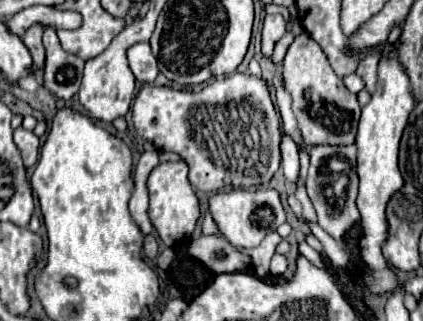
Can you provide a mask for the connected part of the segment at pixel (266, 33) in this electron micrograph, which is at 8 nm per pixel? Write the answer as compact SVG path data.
M268 14L264 18L264 30L262 30L262 54L270 56L274 50L274 44L284 36L286 22L282 14Z

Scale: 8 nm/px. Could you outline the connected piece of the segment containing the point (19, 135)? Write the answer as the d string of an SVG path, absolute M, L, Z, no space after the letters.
M18 128L14 142L16 142L16 146L18 146L20 154L22 154L24 168L32 168L38 162L38 154L40 154L40 140L38 140L38 136L34 136L34 132Z

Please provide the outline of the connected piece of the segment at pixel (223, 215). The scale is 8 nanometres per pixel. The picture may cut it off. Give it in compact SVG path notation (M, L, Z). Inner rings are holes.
M256 188L256 190L234 190L228 194L214 194L208 200L210 214L226 240L238 248L254 248L258 246L264 236L272 230L276 230L282 222L286 222L284 208L280 204L280 196L272 188Z

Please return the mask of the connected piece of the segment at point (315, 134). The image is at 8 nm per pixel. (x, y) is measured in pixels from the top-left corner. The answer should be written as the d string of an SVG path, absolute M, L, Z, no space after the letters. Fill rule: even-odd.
M302 32L290 44L282 66L284 66L284 72L282 72L284 84L292 96L292 110L298 120L298 128L302 132L304 142L308 146L352 144L356 138L360 104L356 94L352 94L344 86L342 78L338 78L336 72L330 68L320 44L314 38L310 38L306 32Z

